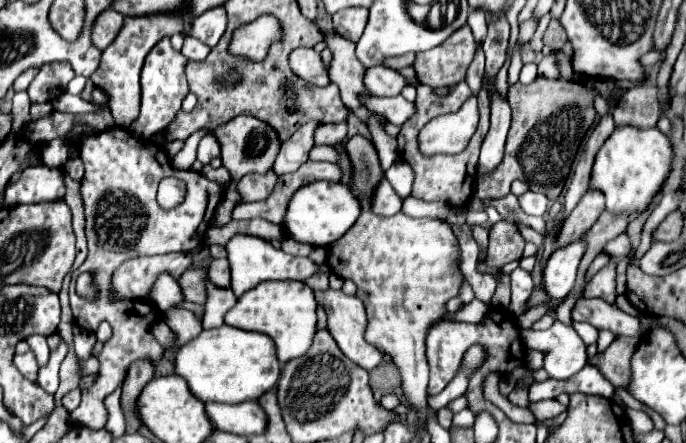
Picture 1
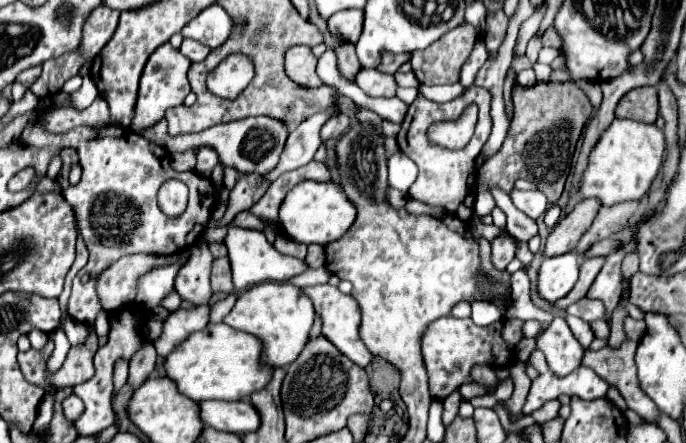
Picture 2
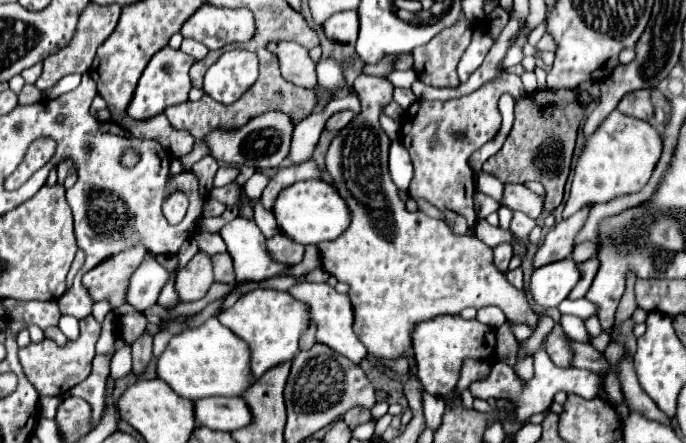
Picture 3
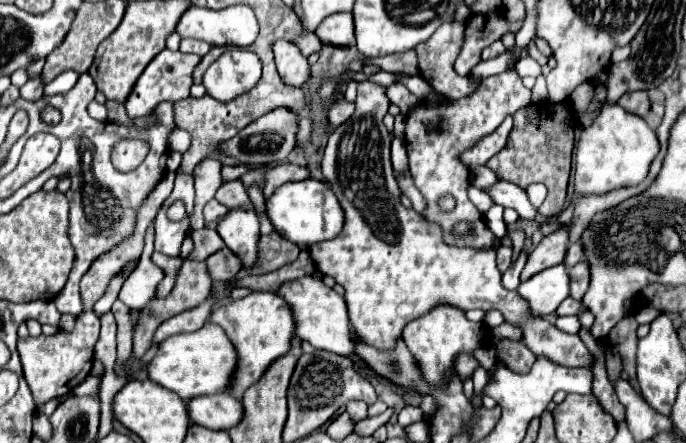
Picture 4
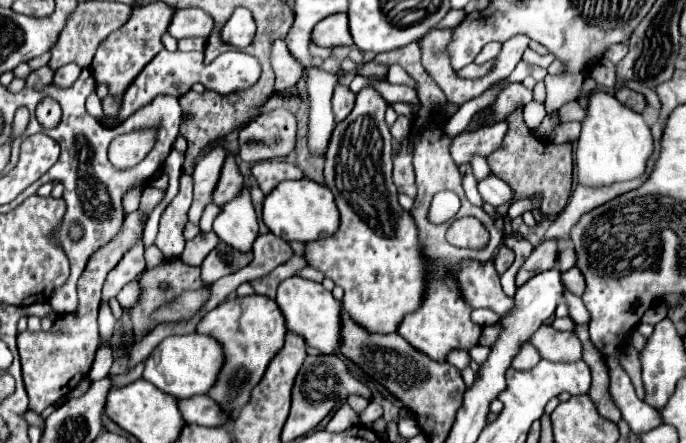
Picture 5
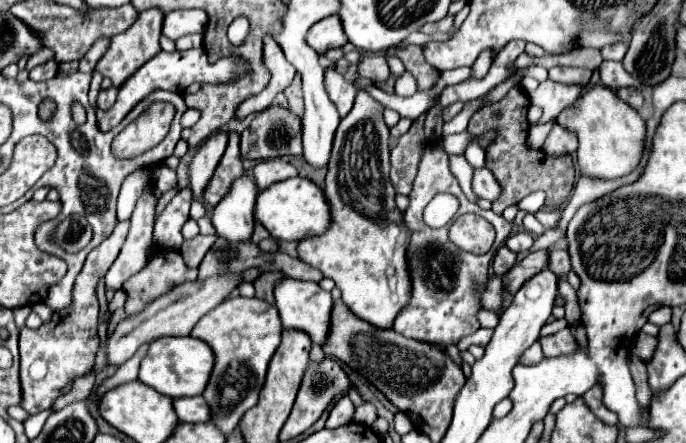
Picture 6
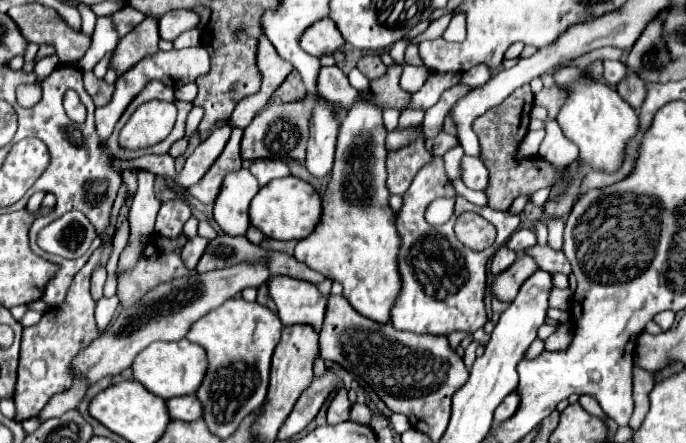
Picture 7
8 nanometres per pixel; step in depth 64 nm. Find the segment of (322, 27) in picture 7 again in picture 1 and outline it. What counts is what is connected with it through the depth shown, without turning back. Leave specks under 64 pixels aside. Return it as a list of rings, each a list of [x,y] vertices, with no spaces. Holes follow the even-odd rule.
[[[344,8],[344,10],[336,12],[332,18],[334,18],[336,32],[340,32],[342,36],[348,36],[348,40],[356,42],[366,28],[368,8]]]

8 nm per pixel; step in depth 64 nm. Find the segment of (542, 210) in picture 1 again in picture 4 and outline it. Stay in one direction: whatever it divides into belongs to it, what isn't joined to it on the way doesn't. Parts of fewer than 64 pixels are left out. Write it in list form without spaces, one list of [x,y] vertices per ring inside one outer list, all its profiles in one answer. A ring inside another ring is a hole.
[[[498,180],[490,190],[488,190],[490,198],[504,206],[504,208],[514,208],[522,220],[534,220],[538,210],[532,206],[532,202],[528,200],[528,194],[526,190],[522,190],[520,186],[512,184],[512,182],[504,182],[504,180]]]

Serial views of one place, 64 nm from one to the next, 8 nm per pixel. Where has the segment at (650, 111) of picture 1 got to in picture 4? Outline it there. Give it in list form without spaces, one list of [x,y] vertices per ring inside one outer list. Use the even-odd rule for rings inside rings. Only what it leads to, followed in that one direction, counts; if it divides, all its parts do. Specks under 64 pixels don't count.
[[[628,92],[624,94],[618,104],[630,112],[630,114],[636,114],[636,116],[646,116],[650,112],[650,100],[648,100],[648,92]]]

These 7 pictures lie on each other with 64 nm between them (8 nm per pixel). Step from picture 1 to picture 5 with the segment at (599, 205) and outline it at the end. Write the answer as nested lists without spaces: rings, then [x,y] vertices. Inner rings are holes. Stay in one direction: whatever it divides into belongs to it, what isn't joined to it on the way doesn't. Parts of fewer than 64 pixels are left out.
[[[554,238],[552,240],[544,240],[540,246],[536,246],[532,250],[532,254],[526,258],[522,268],[518,270],[516,286],[524,284],[526,280],[536,276],[538,272],[550,270],[556,262],[558,262],[558,240],[554,240]]]

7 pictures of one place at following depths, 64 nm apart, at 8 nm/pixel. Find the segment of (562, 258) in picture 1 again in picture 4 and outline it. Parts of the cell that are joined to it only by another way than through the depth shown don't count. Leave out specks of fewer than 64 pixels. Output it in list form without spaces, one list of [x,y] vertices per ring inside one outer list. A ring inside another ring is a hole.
[[[556,264],[518,286],[520,296],[530,302],[534,314],[552,314],[570,294],[570,274],[566,264]]]

